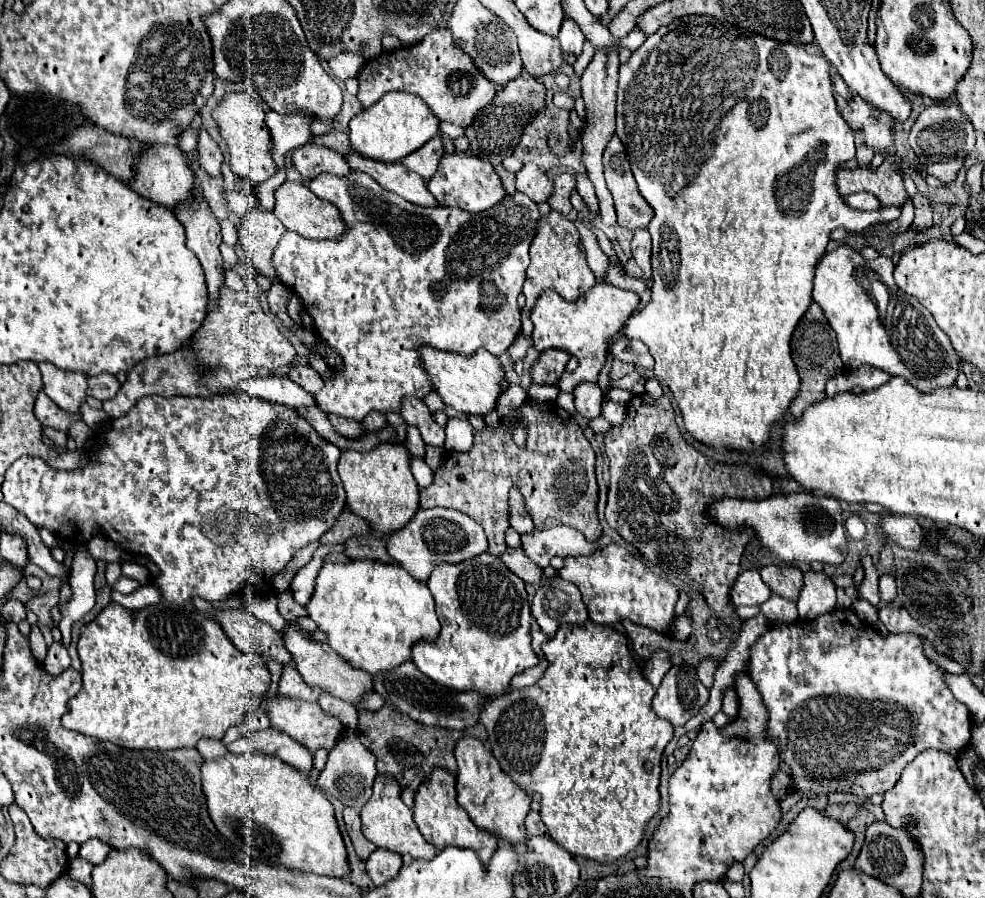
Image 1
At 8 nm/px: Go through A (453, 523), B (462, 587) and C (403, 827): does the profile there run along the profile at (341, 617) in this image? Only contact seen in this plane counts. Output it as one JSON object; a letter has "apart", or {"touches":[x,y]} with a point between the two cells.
{"A":{"touches":[410,573]},"B":{"touches":[437,617]},"C":"apart"}

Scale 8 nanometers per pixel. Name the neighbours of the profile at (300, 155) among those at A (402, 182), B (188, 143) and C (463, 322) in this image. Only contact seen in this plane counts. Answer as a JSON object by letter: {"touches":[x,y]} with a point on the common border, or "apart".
{"A":{"touches":[346,163]},"B":"apart","C":{"touches":[330,173]}}

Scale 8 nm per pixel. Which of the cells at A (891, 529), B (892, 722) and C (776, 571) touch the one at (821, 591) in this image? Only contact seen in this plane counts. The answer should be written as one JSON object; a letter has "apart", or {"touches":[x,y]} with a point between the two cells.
{"A":"apart","B":{"touches":[817,617]},"C":{"touches":[802,586]}}

